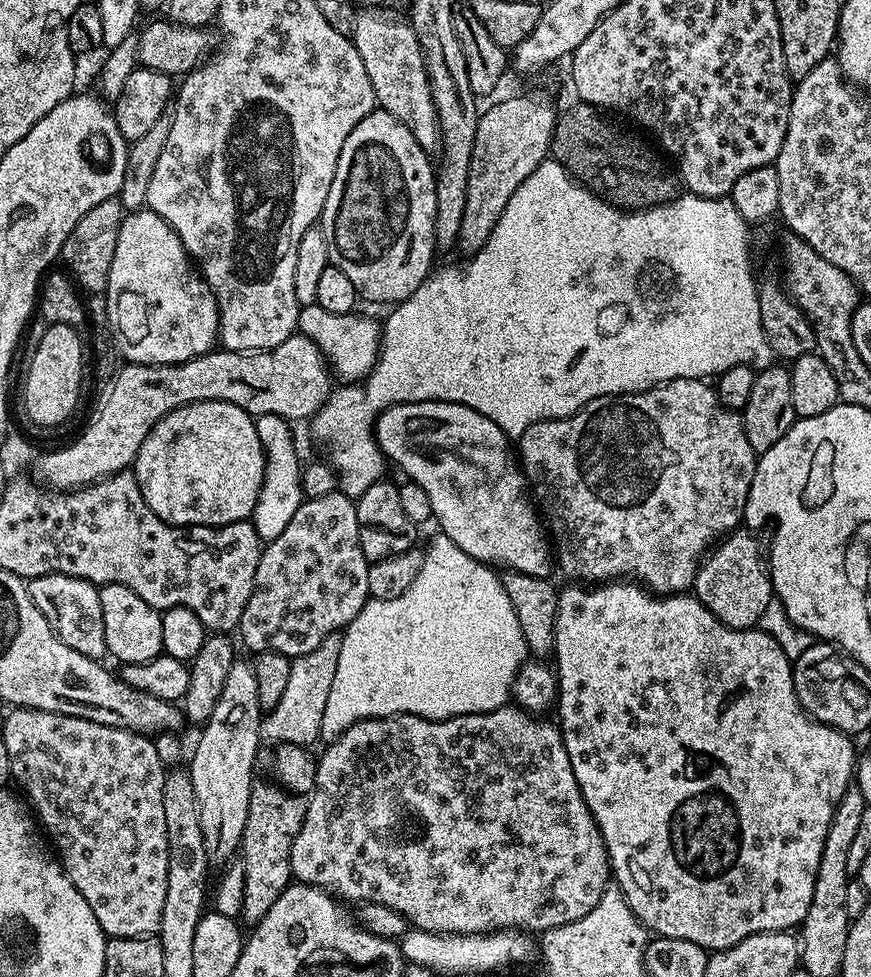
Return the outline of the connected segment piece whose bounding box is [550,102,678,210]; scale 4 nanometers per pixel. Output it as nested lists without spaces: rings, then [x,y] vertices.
[[[576,102],[569,112],[561,111],[557,115],[556,128],[552,132],[550,154],[558,154],[556,161],[572,177],[616,208],[653,208],[676,199],[678,180],[673,169],[671,172],[660,161],[661,153],[655,147],[652,149],[650,145],[643,144],[638,137],[623,132],[607,118],[609,119],[603,111],[583,102]]]

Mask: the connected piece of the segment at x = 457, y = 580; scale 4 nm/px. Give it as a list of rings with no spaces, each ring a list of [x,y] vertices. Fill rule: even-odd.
[[[442,534],[429,542],[423,549],[424,561],[410,586],[406,586],[406,594],[389,600],[373,600],[369,598],[358,610],[358,614],[342,632],[342,650],[338,654],[338,670],[334,674],[334,683],[330,685],[330,694],[326,697],[326,711],[322,714],[320,740],[331,742],[337,740],[350,726],[360,720],[378,720],[386,716],[421,716],[427,720],[448,720],[452,716],[470,716],[474,712],[493,712],[496,708],[505,707],[512,696],[512,687],[516,681],[518,670],[529,659],[530,653],[522,638],[522,626],[518,626],[518,614],[514,614],[514,606],[510,606],[510,598],[506,590],[502,590],[499,575],[489,565],[470,558],[450,538]]]

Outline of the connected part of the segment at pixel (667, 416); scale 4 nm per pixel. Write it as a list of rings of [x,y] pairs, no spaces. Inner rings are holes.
[[[703,379],[667,380],[644,392],[594,398],[572,416],[563,416],[561,420],[539,420],[518,437],[518,463],[546,521],[559,571],[561,568],[576,582],[620,582],[631,578],[656,594],[684,594],[695,585],[696,570],[705,553],[725,534],[731,534],[741,527],[758,459],[758,453],[752,449],[744,433],[743,419],[733,409],[725,408],[717,389],[708,384],[711,383]]]

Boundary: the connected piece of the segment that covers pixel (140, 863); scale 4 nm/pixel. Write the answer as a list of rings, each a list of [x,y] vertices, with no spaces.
[[[19,706],[13,707],[9,712],[12,713],[4,720],[2,738],[6,742],[8,770],[11,779],[13,781],[16,779],[20,783],[19,791],[30,801],[35,819],[42,825],[47,839],[54,845],[58,859],[64,866],[64,873],[68,875],[70,882],[74,882],[78,894],[82,894],[82,898],[86,898],[86,902],[90,902],[90,910],[94,910],[94,918],[98,918],[98,926],[104,932],[105,937],[143,936],[148,938],[159,933],[162,922],[162,906],[166,902],[166,874],[168,873],[166,810],[162,806],[162,786],[166,767],[162,759],[158,758],[153,741],[147,735],[131,732],[125,728],[102,726],[98,722],[90,722],[86,718],[63,716],[57,712],[39,712],[36,708]]]

